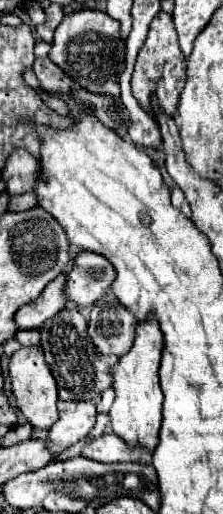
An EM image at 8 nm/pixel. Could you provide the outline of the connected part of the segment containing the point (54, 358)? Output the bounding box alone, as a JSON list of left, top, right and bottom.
[39,306,117,406]

